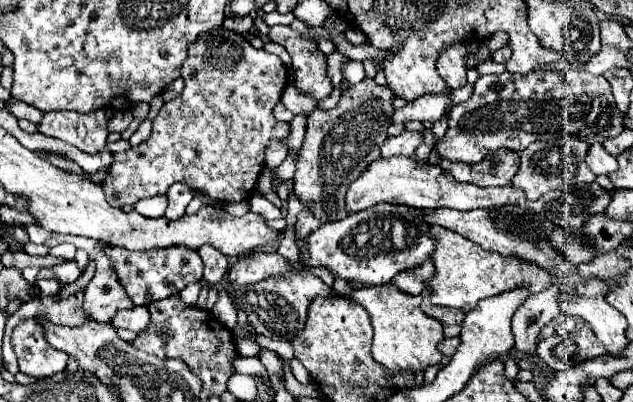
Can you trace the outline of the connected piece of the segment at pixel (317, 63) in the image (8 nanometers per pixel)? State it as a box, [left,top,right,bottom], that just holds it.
[268,25,332,99]

